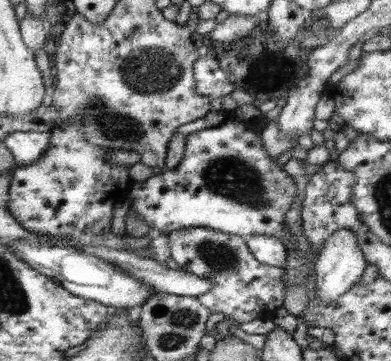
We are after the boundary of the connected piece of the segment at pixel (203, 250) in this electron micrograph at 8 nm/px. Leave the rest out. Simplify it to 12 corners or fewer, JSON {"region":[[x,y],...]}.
{"region":[[203,227],[167,236],[197,298],[232,321],[271,321],[287,267],[261,264],[244,237]]}

